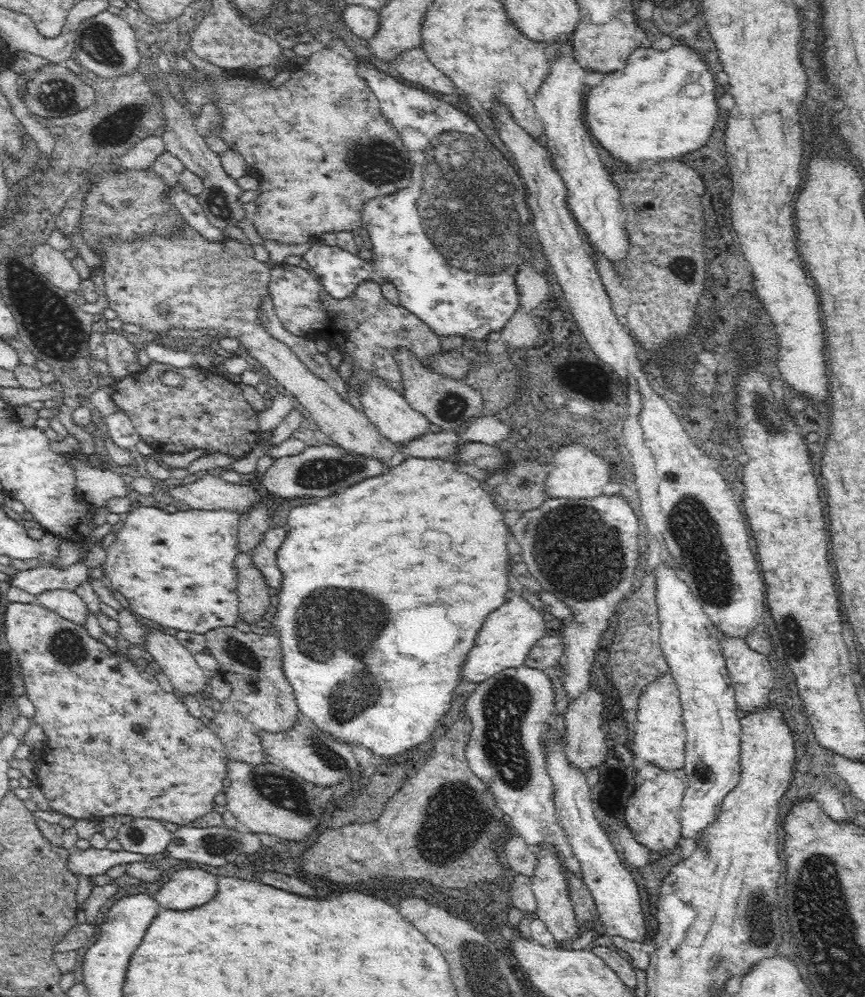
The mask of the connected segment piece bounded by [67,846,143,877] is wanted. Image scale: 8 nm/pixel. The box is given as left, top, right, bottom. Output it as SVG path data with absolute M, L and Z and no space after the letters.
M92 846L86 851L73 849L70 851L67 867L76 875L87 877L105 874L106 870L116 865L130 864L135 859L143 860L143 855L137 857L134 852L127 850L112 851L110 849L96 849Z

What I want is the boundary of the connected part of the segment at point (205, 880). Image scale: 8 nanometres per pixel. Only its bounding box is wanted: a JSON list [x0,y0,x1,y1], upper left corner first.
[153,868,218,910]

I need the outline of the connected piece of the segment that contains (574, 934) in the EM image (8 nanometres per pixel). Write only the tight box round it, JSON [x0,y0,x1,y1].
[531,846,580,949]

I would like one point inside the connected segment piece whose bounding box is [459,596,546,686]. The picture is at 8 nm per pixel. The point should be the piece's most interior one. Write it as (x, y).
(506, 638)

